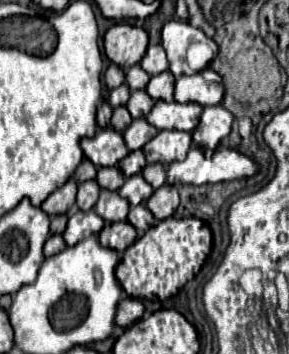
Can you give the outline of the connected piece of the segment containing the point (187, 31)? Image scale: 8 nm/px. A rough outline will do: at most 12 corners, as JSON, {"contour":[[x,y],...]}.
{"contour":[[186,21],[162,27],[162,47],[174,77],[184,75],[186,49],[212,39]]}

